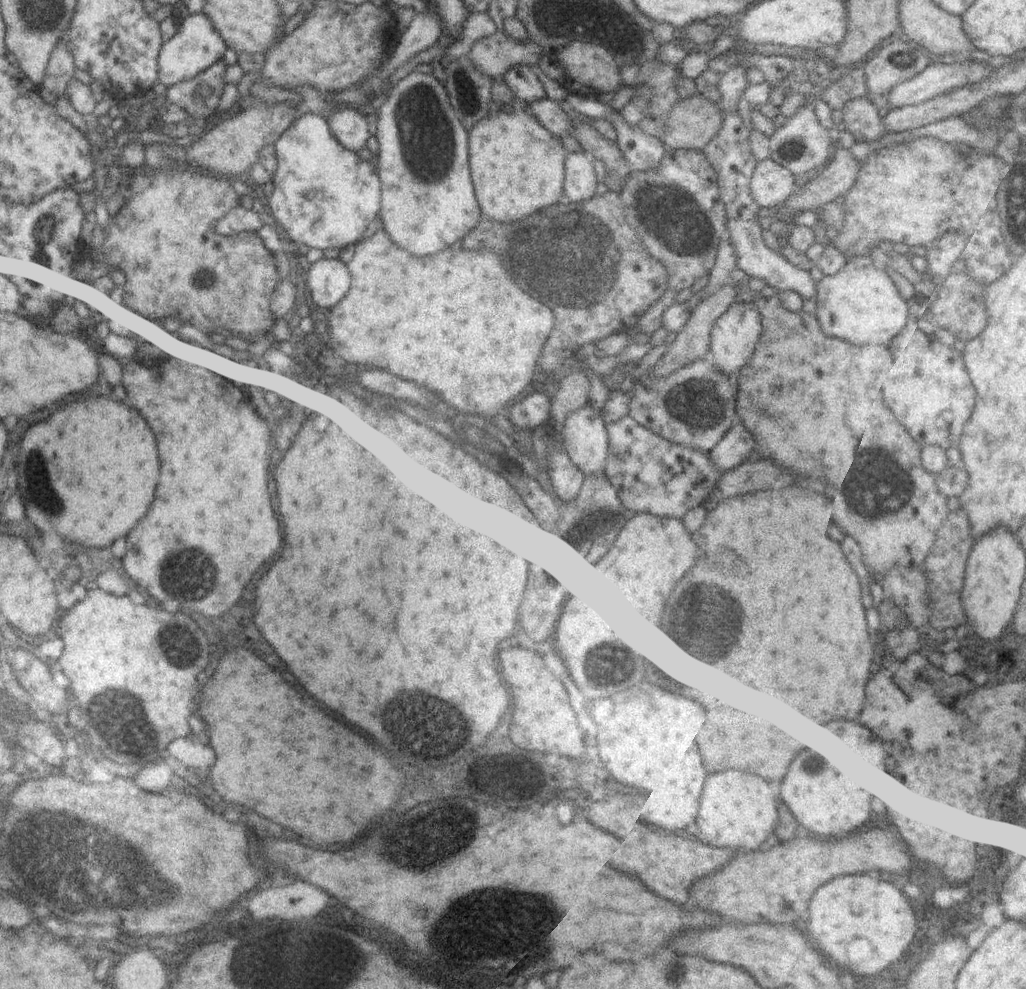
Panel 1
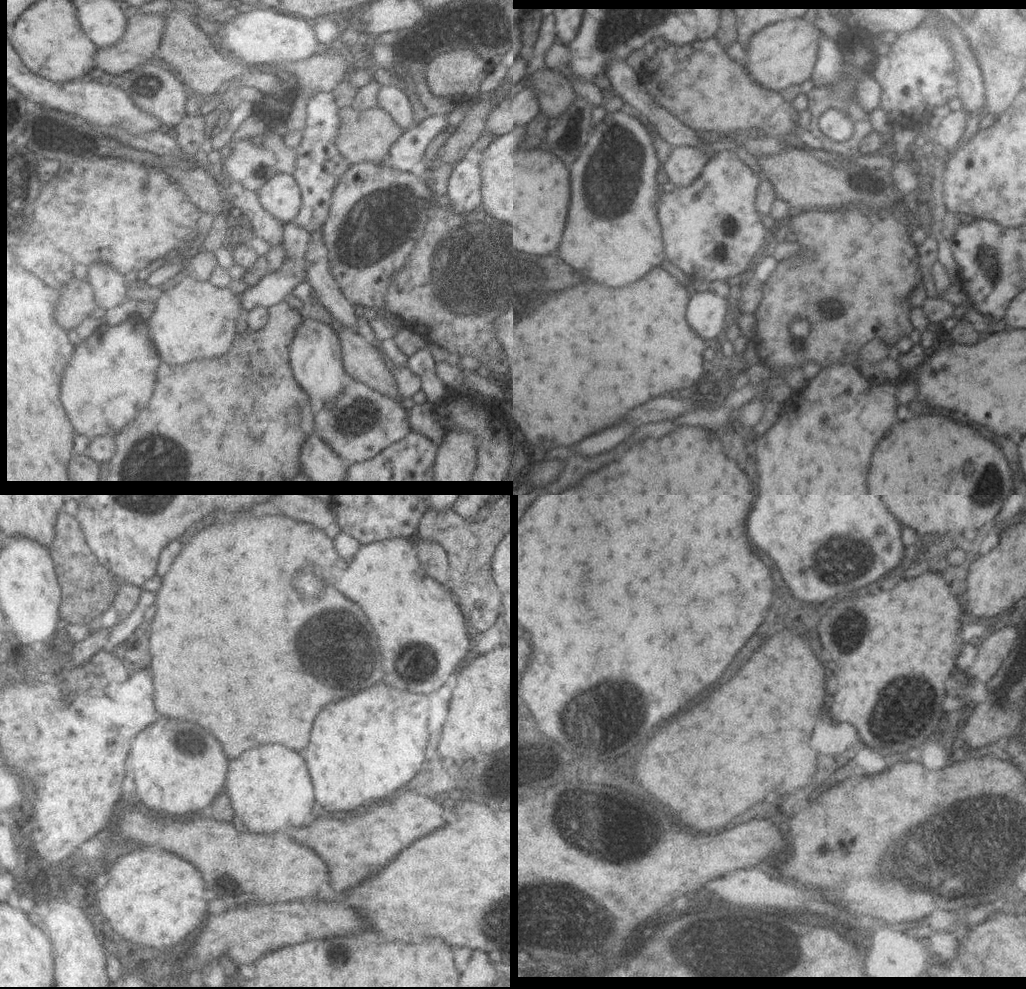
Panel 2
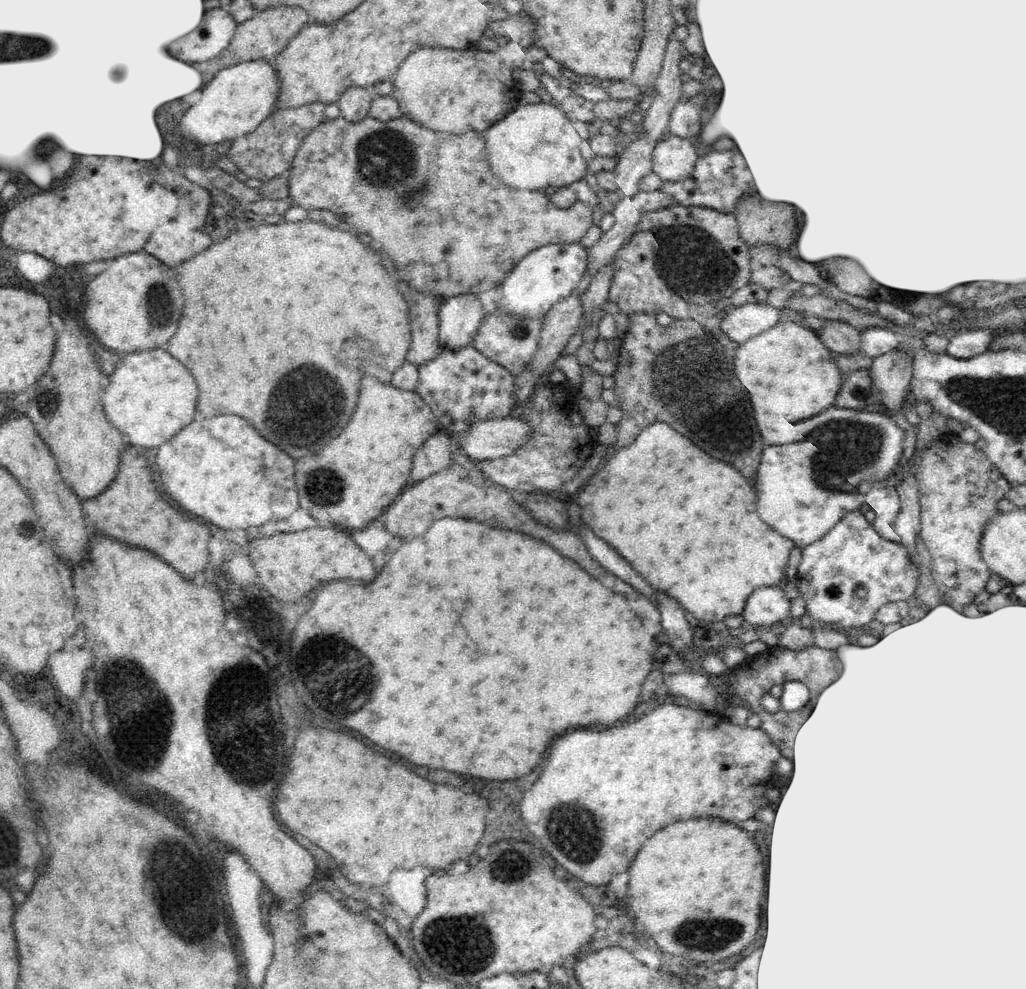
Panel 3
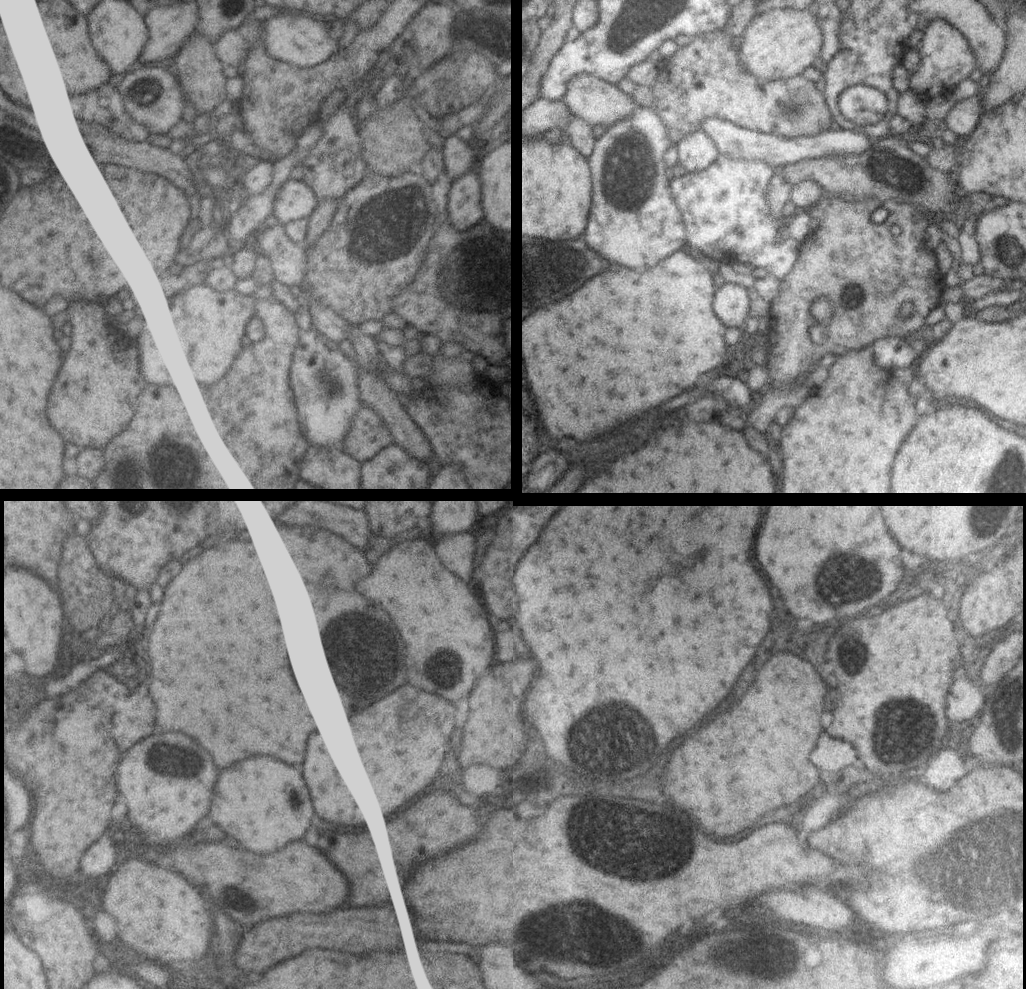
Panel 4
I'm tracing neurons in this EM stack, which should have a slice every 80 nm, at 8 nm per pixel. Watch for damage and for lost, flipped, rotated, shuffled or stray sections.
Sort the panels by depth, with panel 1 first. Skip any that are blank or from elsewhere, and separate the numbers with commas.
1, 2, 3, 4

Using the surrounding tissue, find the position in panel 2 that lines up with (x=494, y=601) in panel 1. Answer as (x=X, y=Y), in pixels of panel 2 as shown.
(x=534, y=587)

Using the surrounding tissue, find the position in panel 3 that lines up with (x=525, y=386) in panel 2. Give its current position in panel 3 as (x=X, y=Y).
(x=632, y=469)

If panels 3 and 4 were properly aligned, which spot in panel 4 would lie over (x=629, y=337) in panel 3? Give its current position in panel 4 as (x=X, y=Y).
(x=407, y=321)

